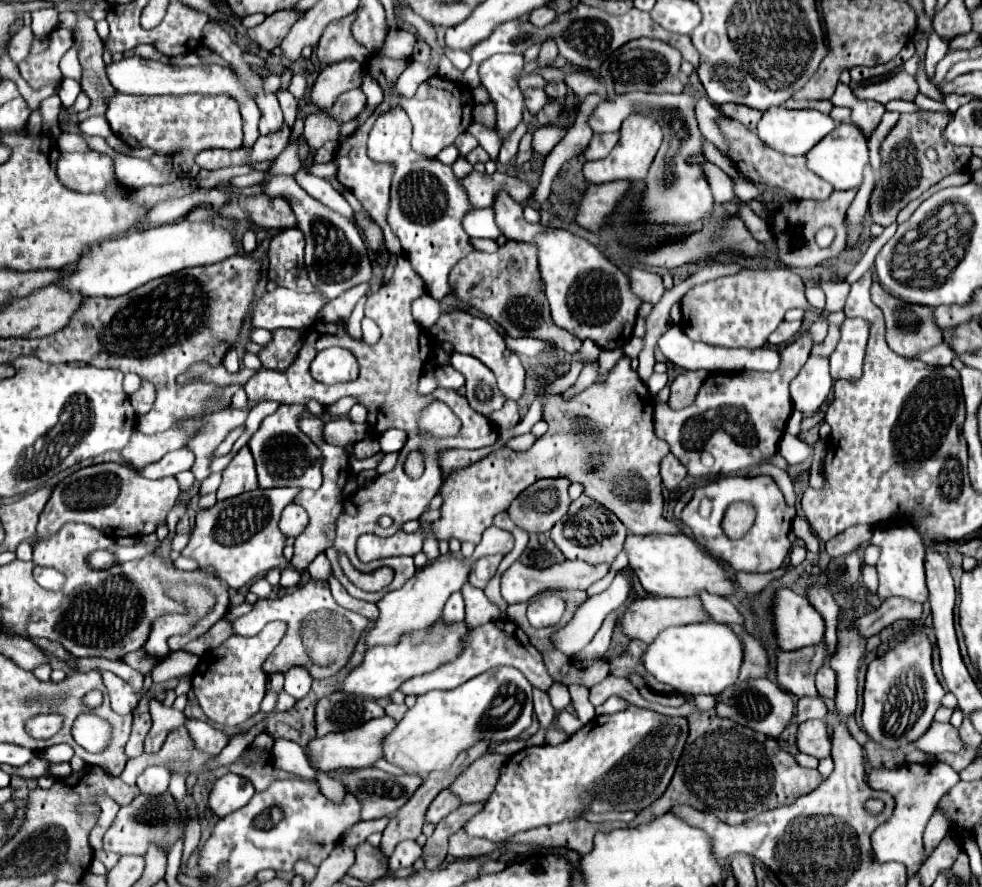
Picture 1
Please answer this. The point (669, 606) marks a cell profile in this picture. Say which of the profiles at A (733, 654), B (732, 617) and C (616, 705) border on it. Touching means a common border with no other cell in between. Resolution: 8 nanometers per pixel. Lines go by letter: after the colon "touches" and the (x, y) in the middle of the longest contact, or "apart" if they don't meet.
A: touches (678, 626)
B: touches (705, 607)
C: apart

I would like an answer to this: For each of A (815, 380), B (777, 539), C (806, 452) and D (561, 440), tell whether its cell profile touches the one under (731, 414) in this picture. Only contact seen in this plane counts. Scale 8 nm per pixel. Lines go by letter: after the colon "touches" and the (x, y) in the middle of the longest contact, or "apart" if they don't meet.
A: touches (791, 380)
B: touches (724, 476)
C: touches (779, 442)
D: touches (655, 433)

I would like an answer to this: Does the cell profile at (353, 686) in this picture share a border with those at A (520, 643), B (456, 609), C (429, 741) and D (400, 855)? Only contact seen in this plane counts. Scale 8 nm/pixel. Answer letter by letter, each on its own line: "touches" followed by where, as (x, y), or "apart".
A: touches (441, 666)
B: touches (451, 622)
C: apart
D: apart

